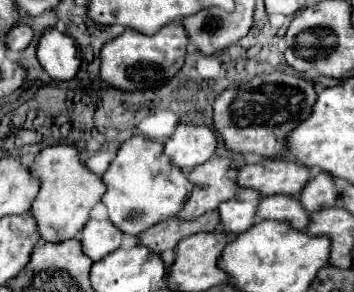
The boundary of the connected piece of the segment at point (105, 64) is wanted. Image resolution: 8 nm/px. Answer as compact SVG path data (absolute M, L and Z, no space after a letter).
M172 21L164 25L154 35L142 35L138 31L126 29L122 35L110 39L100 49L100 79L102 87L114 87L120 91L146 91L156 89L170 81L180 67L184 65L188 37L180 21Z

